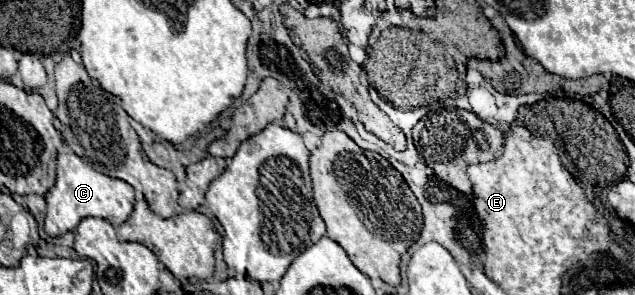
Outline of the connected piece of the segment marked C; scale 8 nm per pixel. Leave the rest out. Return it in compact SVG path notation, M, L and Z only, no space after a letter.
M64 152L64 154L58 154L56 184L52 190L46 192L46 202L48 202L48 212L46 212L46 222L44 222L46 234L58 236L62 240L62 246L73 248L72 244L67 244L69 242L63 238L64 232L74 230L80 224L80 220L88 216L104 218L114 228L124 224L134 208L134 188L124 180L110 178L96 172L86 160L82 160L74 152Z

